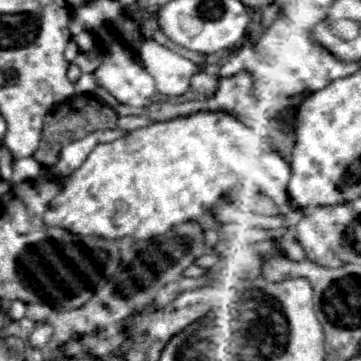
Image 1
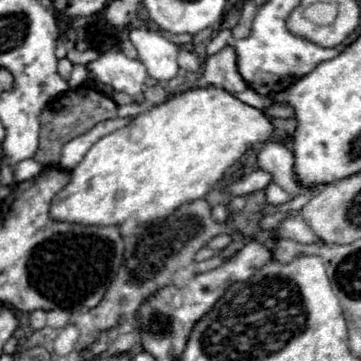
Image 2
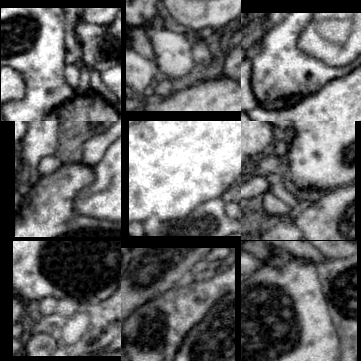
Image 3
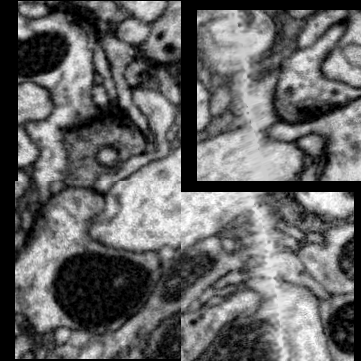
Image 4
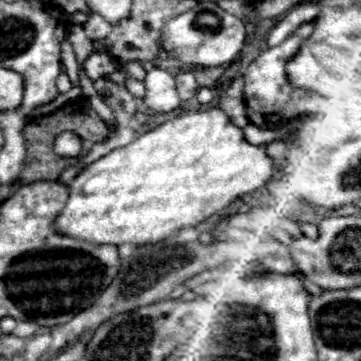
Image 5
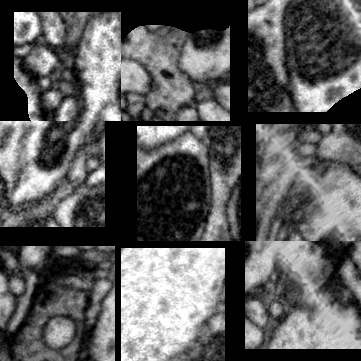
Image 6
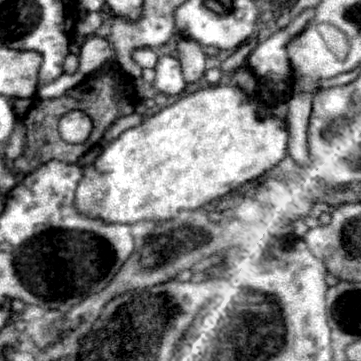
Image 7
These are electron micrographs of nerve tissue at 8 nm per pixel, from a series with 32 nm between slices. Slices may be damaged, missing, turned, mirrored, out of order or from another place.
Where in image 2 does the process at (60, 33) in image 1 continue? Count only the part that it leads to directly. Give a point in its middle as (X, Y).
(19, 31)

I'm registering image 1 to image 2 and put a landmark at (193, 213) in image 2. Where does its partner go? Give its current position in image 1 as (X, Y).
(189, 231)

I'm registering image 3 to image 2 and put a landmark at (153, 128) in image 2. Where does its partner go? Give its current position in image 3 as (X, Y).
(163, 127)

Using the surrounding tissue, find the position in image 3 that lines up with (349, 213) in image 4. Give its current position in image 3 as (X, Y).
(346, 178)

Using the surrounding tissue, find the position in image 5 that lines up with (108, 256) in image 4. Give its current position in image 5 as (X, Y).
(65, 249)

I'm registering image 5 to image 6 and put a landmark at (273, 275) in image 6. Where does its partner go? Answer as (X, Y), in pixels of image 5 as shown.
(224, 66)

